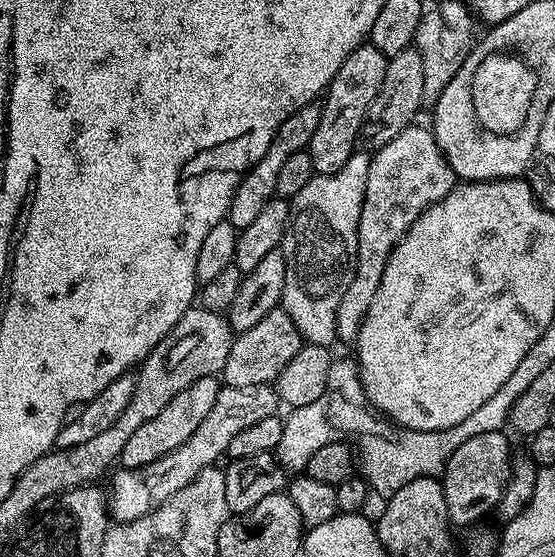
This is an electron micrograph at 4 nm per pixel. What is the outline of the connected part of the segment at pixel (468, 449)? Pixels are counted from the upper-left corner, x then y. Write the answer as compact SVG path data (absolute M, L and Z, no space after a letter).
M496 429L485 433L476 433L473 437L465 436L451 450L448 462L442 465L442 480L446 495L446 511L449 522L456 525L475 526L476 520L491 514L496 504L502 499L508 478L512 476L513 450L508 450L508 437Z

